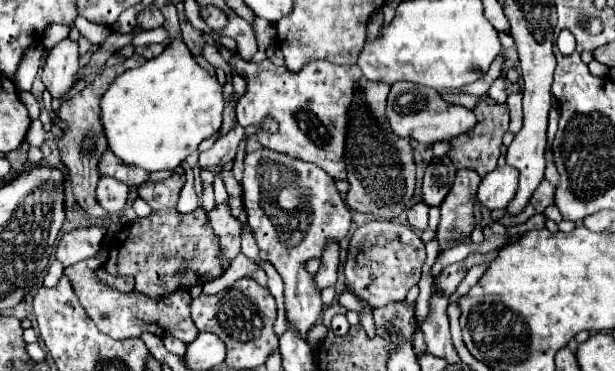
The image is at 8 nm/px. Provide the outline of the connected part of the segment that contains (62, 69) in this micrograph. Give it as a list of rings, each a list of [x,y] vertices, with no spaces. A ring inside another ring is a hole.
[[[65,39],[53,47],[51,55],[45,61],[41,79],[47,87],[47,91],[51,93],[51,97],[61,99],[61,97],[69,95],[69,91],[73,89],[77,71],[79,71],[77,43]]]

